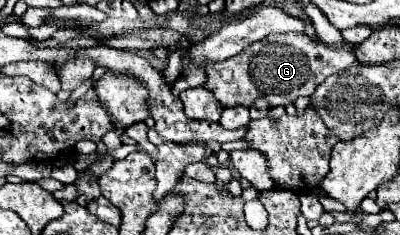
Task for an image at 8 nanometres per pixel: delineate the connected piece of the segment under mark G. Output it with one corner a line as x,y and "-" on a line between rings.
268,35
264,41
252,43
248,51
242,51
224,63
208,63
206,89
216,95
224,107
246,105
250,107
258,97
264,97
270,105
288,105
296,97
312,95
316,87
332,73
356,65
356,57
338,47
312,45
308,35

